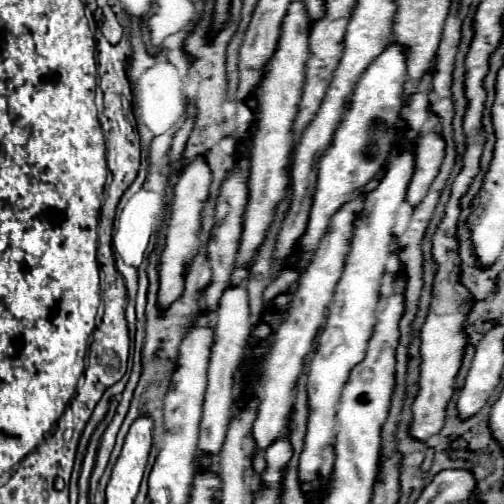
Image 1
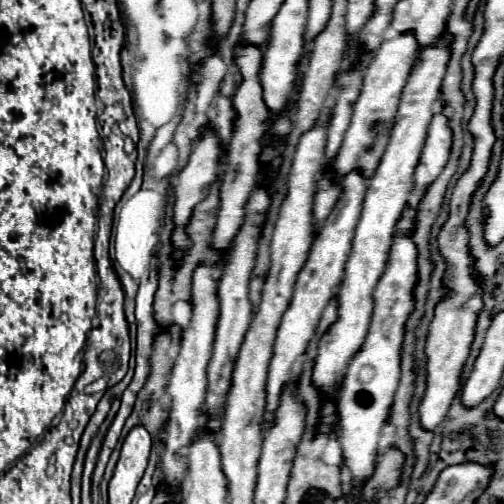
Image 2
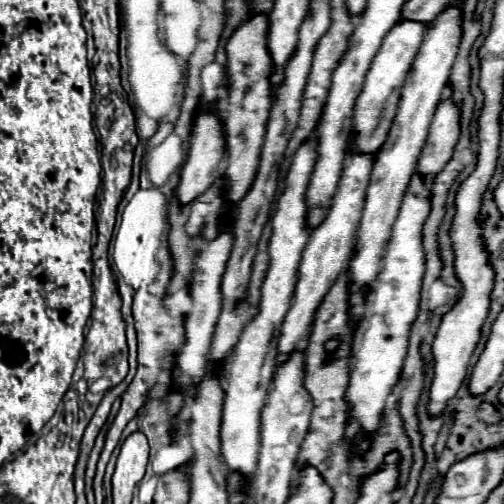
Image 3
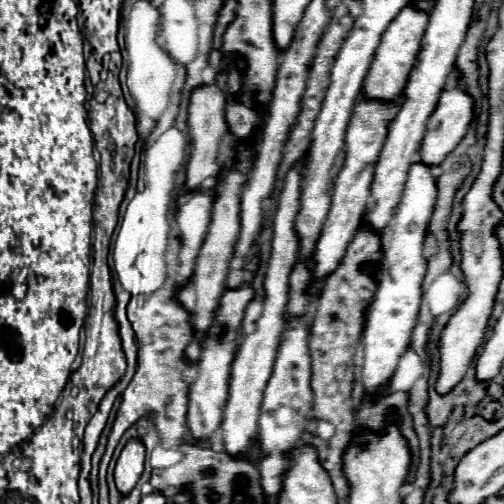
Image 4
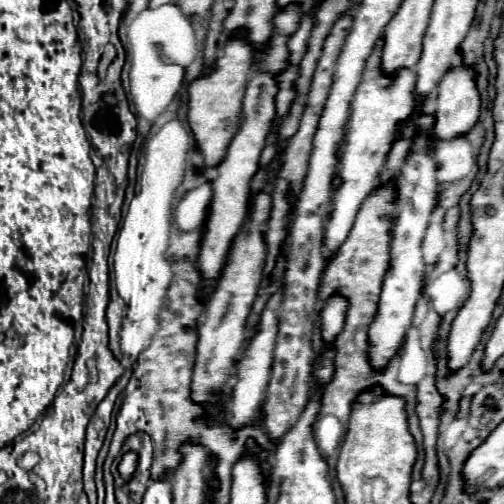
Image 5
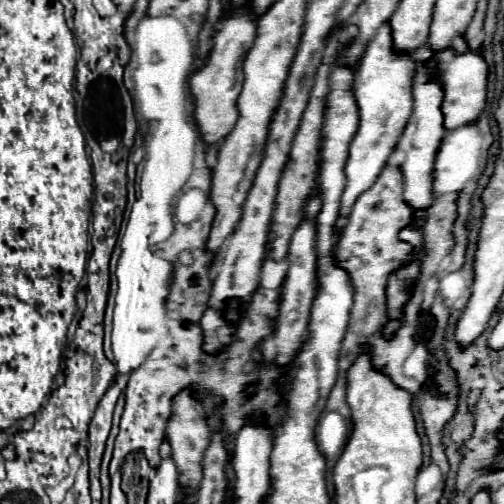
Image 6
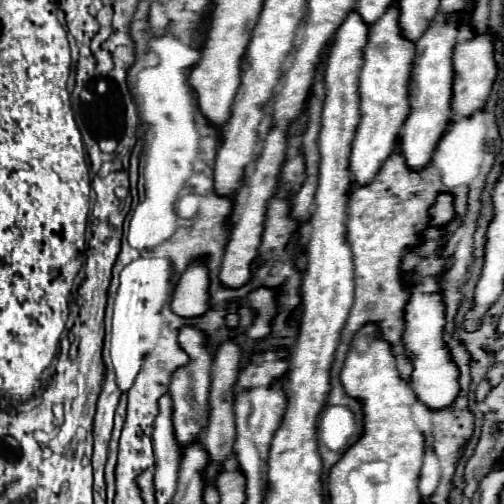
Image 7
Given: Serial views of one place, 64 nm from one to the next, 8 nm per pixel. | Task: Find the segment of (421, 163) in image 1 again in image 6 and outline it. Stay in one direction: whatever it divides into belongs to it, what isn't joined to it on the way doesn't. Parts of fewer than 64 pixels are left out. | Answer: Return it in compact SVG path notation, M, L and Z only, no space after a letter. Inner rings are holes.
M466 48L462 52L444 54L444 126L448 130L470 124L482 114L488 96L488 74L490 68L482 56L482 48Z

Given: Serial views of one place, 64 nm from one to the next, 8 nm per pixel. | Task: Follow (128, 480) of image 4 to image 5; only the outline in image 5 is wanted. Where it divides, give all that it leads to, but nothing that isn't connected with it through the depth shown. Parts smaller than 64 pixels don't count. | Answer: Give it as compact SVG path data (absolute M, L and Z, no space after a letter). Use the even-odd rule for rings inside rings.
M128 452L128 454L124 454L124 458L120 462L120 472L124 476L130 476L134 470L136 470L136 454L134 452Z

